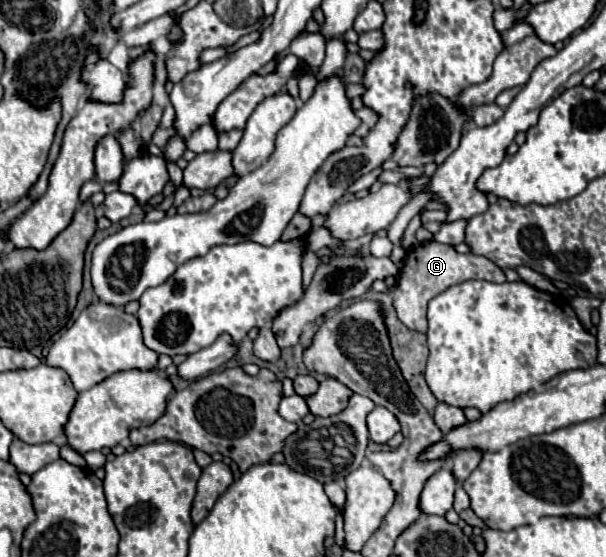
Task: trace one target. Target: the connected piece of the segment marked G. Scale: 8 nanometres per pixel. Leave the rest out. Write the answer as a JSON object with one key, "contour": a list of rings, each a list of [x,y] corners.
{"contour":[[[426,242],[418,244],[406,256],[406,266],[402,268],[402,278],[398,276],[398,286],[394,290],[394,308],[398,318],[416,332],[426,332],[426,306],[440,292],[448,290],[454,284],[466,280],[490,280],[490,282],[506,282],[504,272],[486,258],[476,258],[474,254],[458,254],[452,246]]]}

